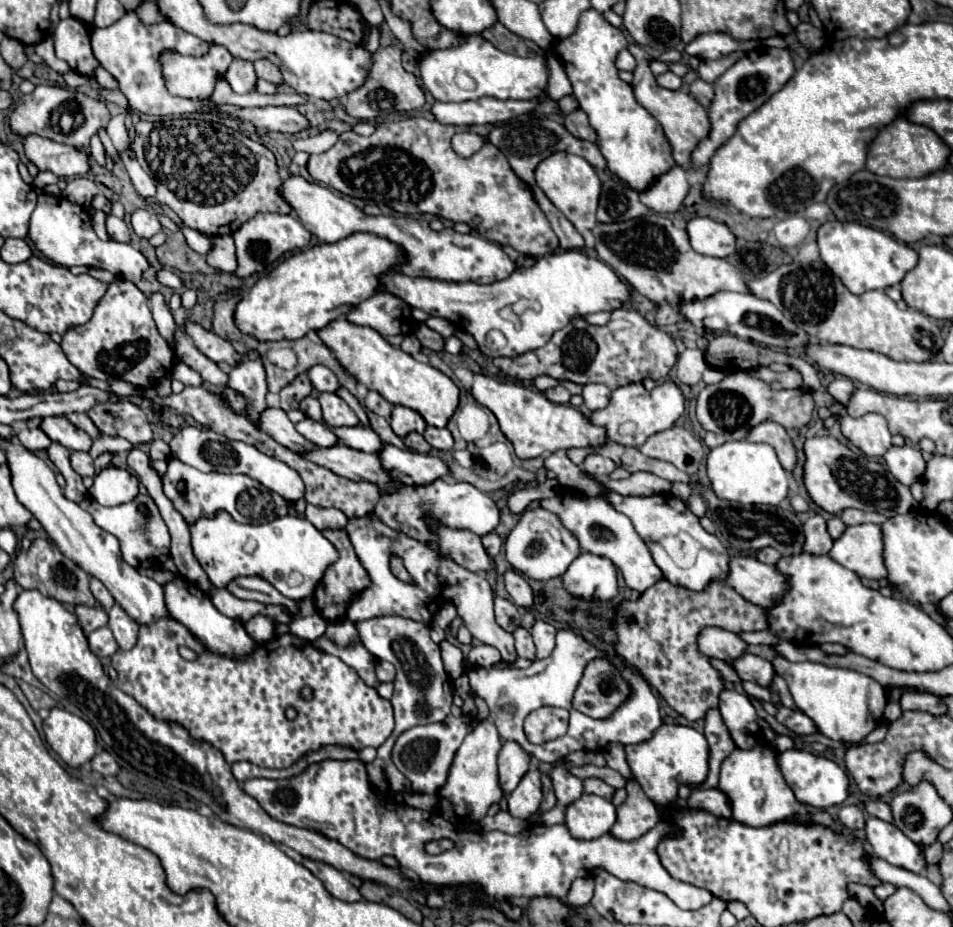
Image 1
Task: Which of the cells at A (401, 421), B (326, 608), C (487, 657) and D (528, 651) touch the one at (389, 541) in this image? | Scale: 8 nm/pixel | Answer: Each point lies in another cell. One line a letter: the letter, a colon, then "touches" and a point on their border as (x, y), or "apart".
A: apart
B: touches (357, 560)
C: touches (493, 646)
D: touches (514, 645)

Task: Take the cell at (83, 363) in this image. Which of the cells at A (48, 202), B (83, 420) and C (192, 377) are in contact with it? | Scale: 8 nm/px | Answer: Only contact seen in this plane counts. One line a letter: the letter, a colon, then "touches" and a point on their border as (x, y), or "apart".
A: touches (124, 279)
B: apart
C: touches (172, 368)

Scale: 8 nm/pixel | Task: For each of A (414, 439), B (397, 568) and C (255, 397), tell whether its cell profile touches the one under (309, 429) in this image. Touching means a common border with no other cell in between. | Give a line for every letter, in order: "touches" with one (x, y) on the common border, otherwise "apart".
A: apart
B: apart
C: apart

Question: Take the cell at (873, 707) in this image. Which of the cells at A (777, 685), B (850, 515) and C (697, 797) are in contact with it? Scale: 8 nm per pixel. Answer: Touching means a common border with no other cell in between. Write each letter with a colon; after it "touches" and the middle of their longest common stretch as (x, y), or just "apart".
A: touches (787, 688)
B: apart
C: apart

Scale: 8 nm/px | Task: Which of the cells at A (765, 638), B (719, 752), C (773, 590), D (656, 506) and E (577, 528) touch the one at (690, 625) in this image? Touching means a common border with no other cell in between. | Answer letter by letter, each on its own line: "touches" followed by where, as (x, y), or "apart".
A: touches (752, 631)
B: touches (708, 710)
C: touches (742, 596)
D: touches (690, 588)
E: touches (652, 584)

